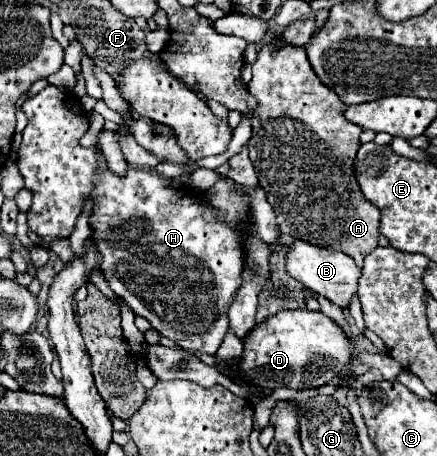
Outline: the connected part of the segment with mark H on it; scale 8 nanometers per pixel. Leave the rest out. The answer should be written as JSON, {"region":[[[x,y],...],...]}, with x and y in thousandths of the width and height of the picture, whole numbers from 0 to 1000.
{"region":[[[108,184],[80,215],[66,215],[53,228],[53,246],[66,272],[53,285],[39,364],[57,390],[57,408],[76,421],[76,447],[62,465],[66,500],[89,513],[103,535],[117,535],[121,522],[158,518],[176,474],[185,469],[190,439],[213,430],[217,452],[204,496],[217,504],[213,522],[236,561],[231,596],[254,636],[281,654],[309,689],[336,697],[368,737],[400,746],[423,768],[460,768],[487,781],[524,719],[519,680],[551,627],[556,513],[497,487],[492,465],[465,425],[455,434],[455,421],[432,408],[419,417],[387,412],[387,390],[368,390],[350,368],[295,368],[286,390],[259,382],[236,338],[181,316],[185,298],[204,285],[204,263],[167,202]]]}

